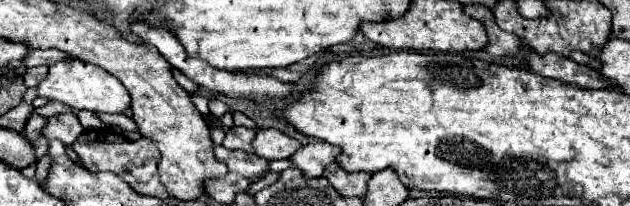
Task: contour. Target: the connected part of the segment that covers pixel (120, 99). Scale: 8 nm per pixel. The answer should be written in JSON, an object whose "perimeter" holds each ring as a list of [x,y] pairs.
{"perimeter":[[[77,59],[59,61],[51,65],[47,77],[37,85],[37,91],[41,97],[67,103],[75,111],[87,109],[93,113],[125,113],[131,107],[131,97],[123,87],[123,83],[119,83],[111,73],[103,71],[101,67],[85,61],[77,61]]]}

